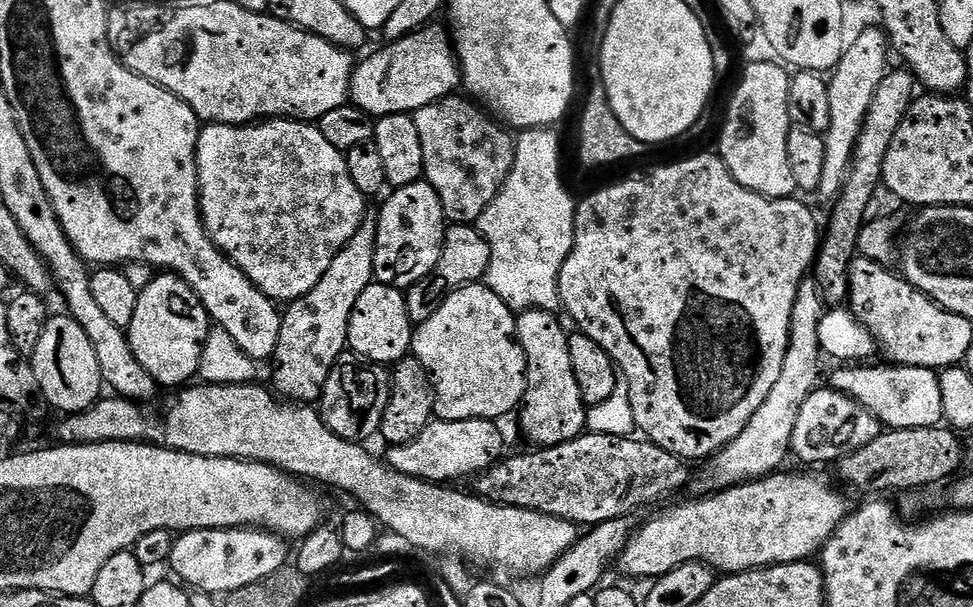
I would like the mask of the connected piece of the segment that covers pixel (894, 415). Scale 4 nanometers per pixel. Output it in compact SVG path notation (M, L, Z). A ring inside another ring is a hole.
M880 362L877 368L840 366L830 380L831 387L853 396L879 418L885 429L934 428L945 423L942 408L942 386L939 375L931 368L915 368Z

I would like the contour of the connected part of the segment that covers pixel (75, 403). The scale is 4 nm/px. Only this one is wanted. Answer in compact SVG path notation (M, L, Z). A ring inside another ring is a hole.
M61 314L49 319L46 330L42 330L38 350L34 350L30 363L41 397L45 401L48 399L60 414L85 412L101 399L100 388L105 387L105 382L102 370L98 370L98 354L94 354L94 346L90 338L86 338L86 330L82 330L82 326L73 316Z

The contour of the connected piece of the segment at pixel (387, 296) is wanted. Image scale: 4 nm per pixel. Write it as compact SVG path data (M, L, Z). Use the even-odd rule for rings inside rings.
M373 282L370 286L366 286L366 290L362 290L358 302L354 302L354 314L350 314L348 323L348 348L355 355L362 357L363 360L369 360L372 364L394 366L411 353L413 331L414 325L408 313L407 295L401 289Z

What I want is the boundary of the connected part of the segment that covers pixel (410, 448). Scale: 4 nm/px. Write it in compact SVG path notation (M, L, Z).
M433 419L427 424L409 444L393 444L387 449L386 463L388 467L402 472L407 476L417 476L420 480L429 480L431 484L444 484L445 482L460 482L465 478L477 476L480 472L485 472L491 468L497 460L505 455L504 436L500 433L501 425L495 420L441 420Z

